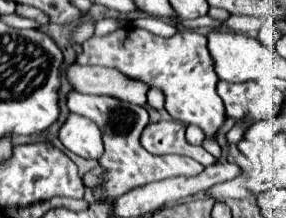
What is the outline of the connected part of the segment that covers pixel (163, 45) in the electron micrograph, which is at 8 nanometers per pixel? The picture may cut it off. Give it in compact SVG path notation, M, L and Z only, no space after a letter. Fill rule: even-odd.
M121 28L109 36L91 36L77 54L77 64L107 66L123 70L129 78L139 78L151 88L161 88L165 94L165 110L183 124L199 126L207 138L217 138L227 114L223 100L217 94L219 76L207 48L207 38L197 32L177 32L171 38L155 36L141 28Z

